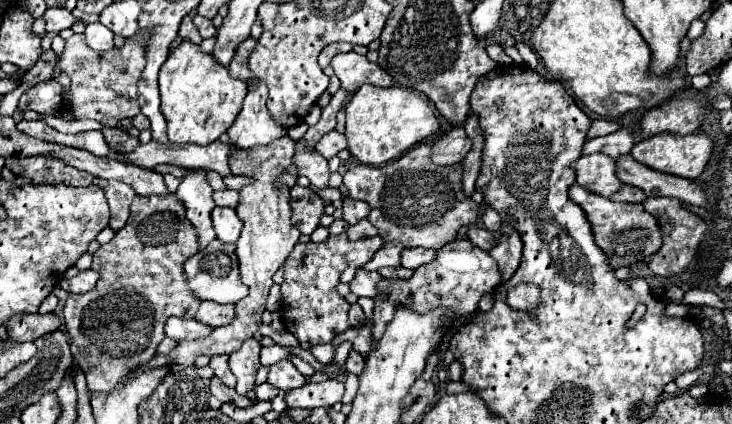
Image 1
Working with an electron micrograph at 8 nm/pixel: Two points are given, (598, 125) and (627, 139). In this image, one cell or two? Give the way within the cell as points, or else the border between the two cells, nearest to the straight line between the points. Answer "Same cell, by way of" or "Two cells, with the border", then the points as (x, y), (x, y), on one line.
Two cells, with the border (587, 139), (606, 136), (607, 134), (620, 130), (622, 127)

